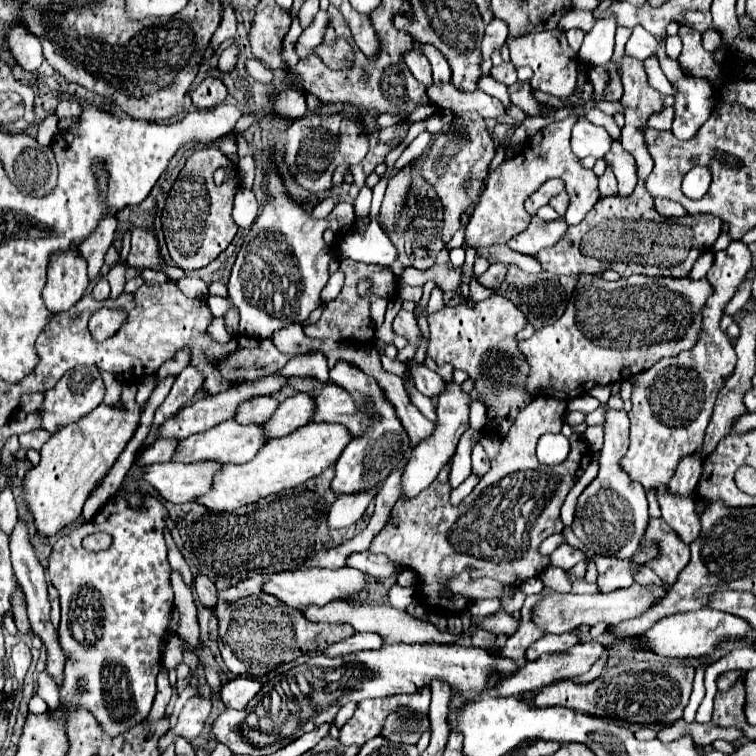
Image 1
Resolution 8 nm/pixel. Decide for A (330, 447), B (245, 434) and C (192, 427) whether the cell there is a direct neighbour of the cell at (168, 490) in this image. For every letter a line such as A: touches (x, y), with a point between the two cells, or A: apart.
A: touches (211, 484)
B: touches (197, 461)
C: apart

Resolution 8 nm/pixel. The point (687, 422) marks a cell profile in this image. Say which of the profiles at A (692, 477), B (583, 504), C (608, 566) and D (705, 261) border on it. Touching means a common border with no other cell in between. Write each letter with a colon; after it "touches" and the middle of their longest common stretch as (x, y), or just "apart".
A: touches (677, 466)
B: touches (625, 453)
C: apart
D: touches (711, 265)

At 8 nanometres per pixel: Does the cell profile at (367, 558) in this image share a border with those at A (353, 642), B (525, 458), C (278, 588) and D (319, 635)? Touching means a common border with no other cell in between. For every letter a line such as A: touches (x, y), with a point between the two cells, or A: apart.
A: apart
B: touches (388, 557)
C: touches (358, 569)
D: apart

